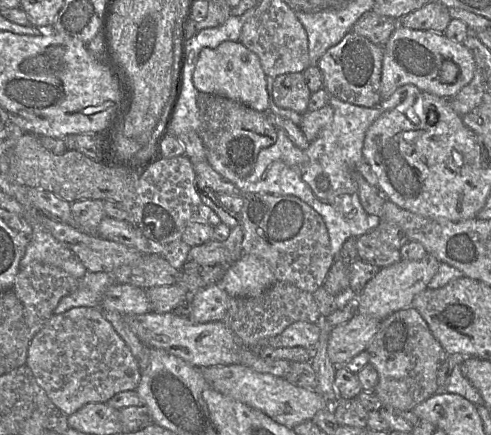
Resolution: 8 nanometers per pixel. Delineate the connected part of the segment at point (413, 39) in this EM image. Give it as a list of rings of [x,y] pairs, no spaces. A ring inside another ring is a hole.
[[[399,25],[391,34],[387,43],[383,46],[380,97],[381,100],[387,99],[398,87],[412,84],[418,87],[422,92],[428,92],[443,99],[451,99],[472,80],[474,72],[474,56],[462,43],[450,40],[442,32],[414,30]],[[446,60],[452,61],[458,68],[457,78],[451,83],[441,81],[441,67]]]

